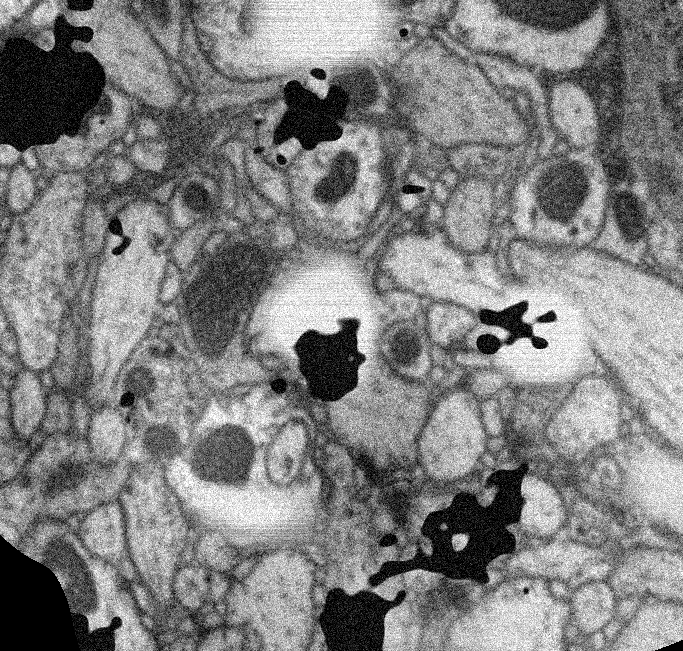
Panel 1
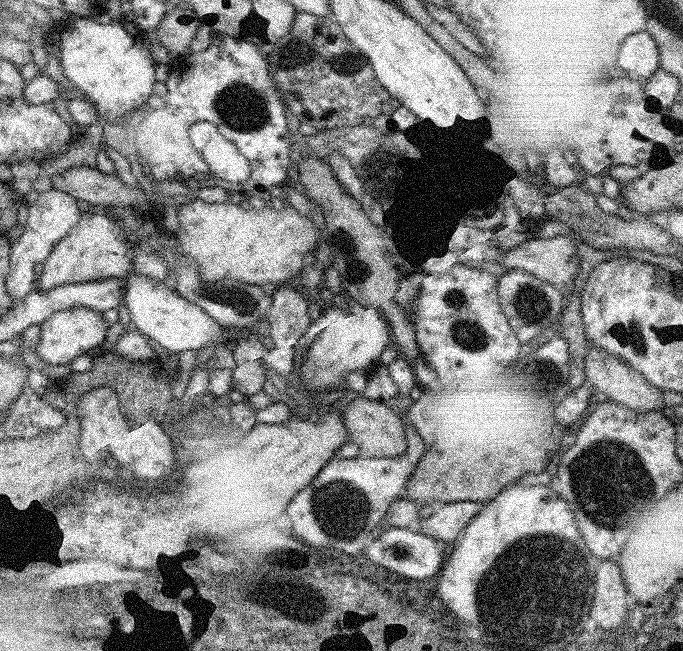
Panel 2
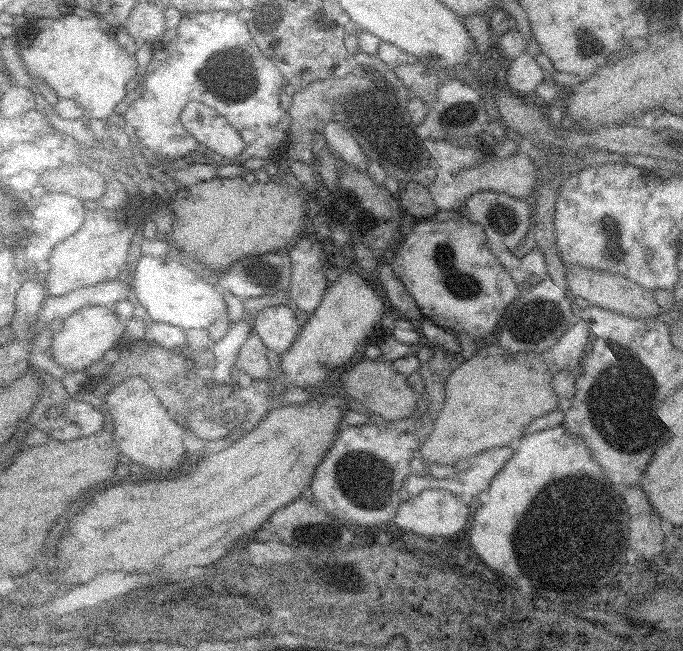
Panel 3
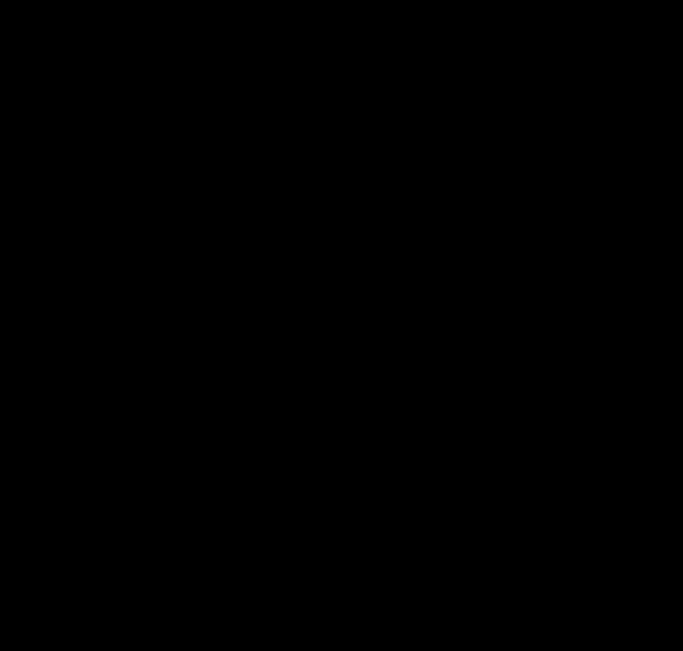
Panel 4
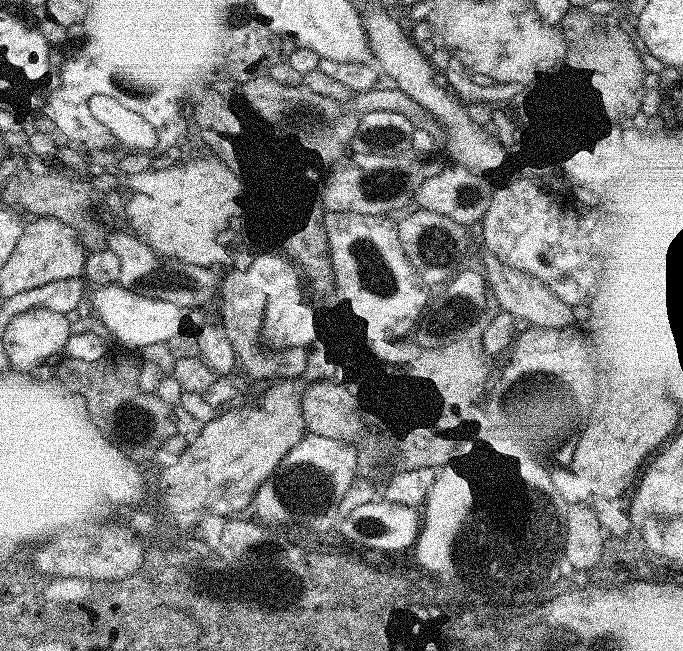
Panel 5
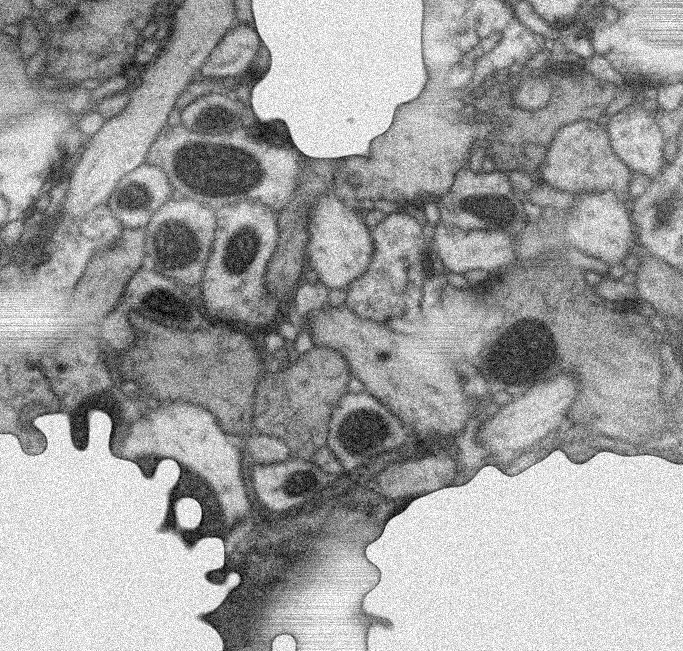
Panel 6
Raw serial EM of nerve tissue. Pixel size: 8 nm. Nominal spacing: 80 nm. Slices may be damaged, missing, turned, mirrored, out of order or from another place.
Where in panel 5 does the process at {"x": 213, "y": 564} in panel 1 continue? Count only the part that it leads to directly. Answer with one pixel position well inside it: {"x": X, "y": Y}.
{"x": 68, "y": 2}

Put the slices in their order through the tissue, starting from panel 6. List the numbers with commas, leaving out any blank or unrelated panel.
6, 5, 2, 3, 1

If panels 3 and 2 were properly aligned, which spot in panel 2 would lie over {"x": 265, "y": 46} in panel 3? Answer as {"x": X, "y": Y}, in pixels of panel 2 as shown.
{"x": 285, "y": 80}

